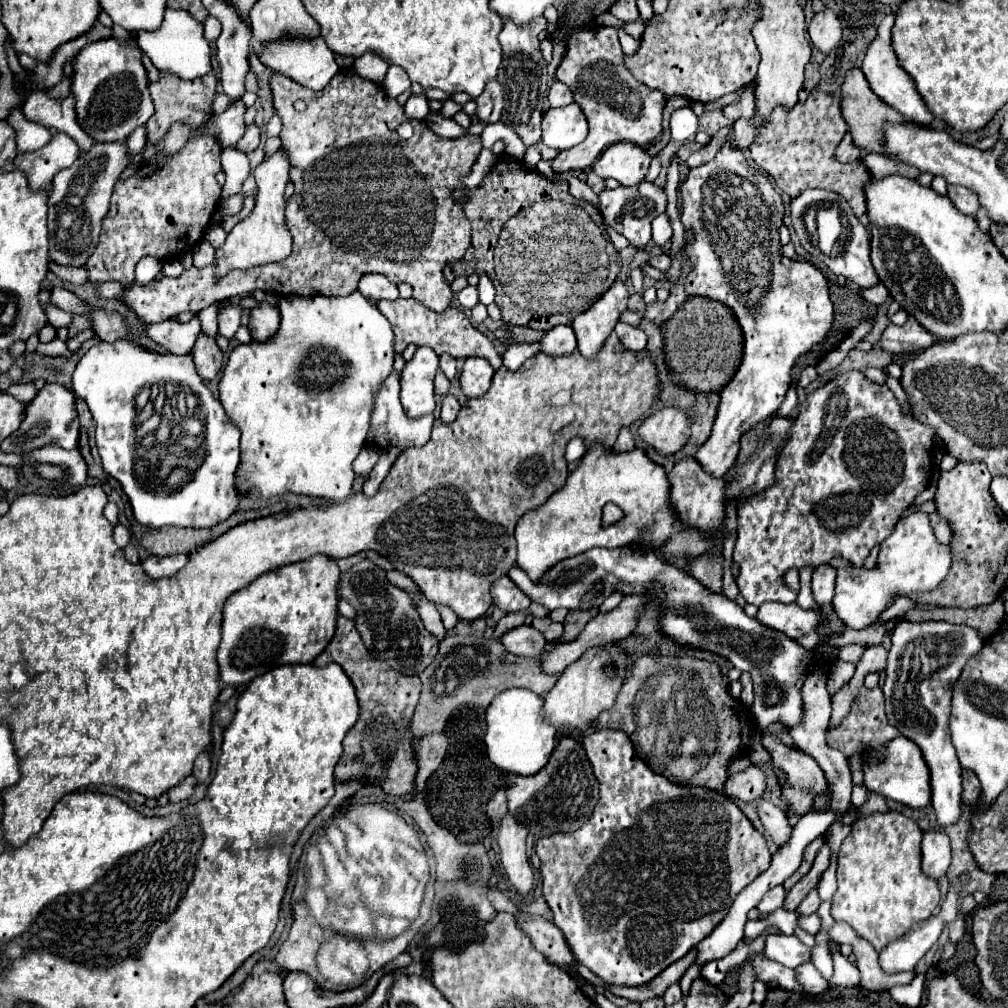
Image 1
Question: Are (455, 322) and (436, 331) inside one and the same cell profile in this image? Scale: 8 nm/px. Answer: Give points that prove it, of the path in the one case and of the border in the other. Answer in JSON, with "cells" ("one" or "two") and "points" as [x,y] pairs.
{"cells":"one","points":[[445,329]]}

